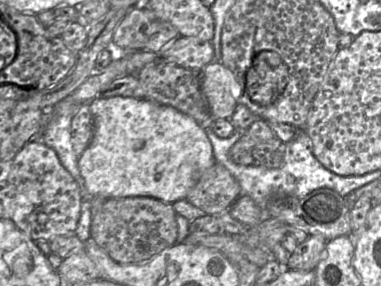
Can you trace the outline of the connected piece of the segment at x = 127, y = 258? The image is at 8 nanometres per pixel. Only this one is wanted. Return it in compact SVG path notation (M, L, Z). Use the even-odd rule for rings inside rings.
M144 196L109 198L92 215L90 237L119 264L143 263L176 244L176 215L171 203L159 199Z

